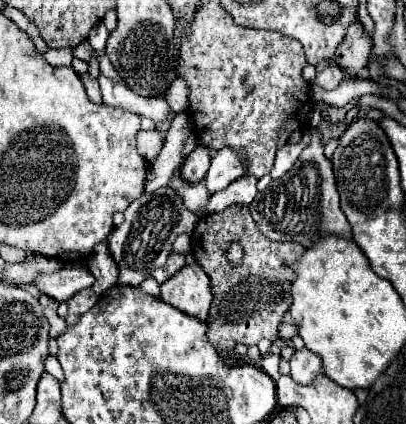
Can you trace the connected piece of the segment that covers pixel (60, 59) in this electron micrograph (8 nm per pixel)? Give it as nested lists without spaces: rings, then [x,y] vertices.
[[[47,49],[47,53],[45,53],[43,57],[45,57],[45,61],[47,61],[49,65],[53,65],[53,67],[63,67],[63,65],[71,65],[71,61],[73,61],[73,51],[71,51],[71,49],[59,49],[59,51]]]

